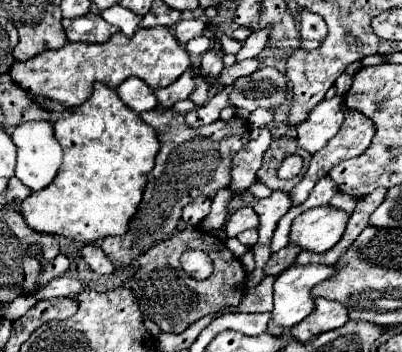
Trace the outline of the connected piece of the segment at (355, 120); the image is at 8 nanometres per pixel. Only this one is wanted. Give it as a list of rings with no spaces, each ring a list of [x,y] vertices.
[[[347,112],[341,130],[329,140],[329,146],[325,146],[325,150],[313,154],[307,174],[289,192],[293,198],[293,206],[301,204],[309,196],[313,186],[323,176],[327,176],[327,172],[335,164],[363,154],[371,146],[373,136],[375,136],[373,120],[369,120],[365,114],[359,114],[359,112]]]

